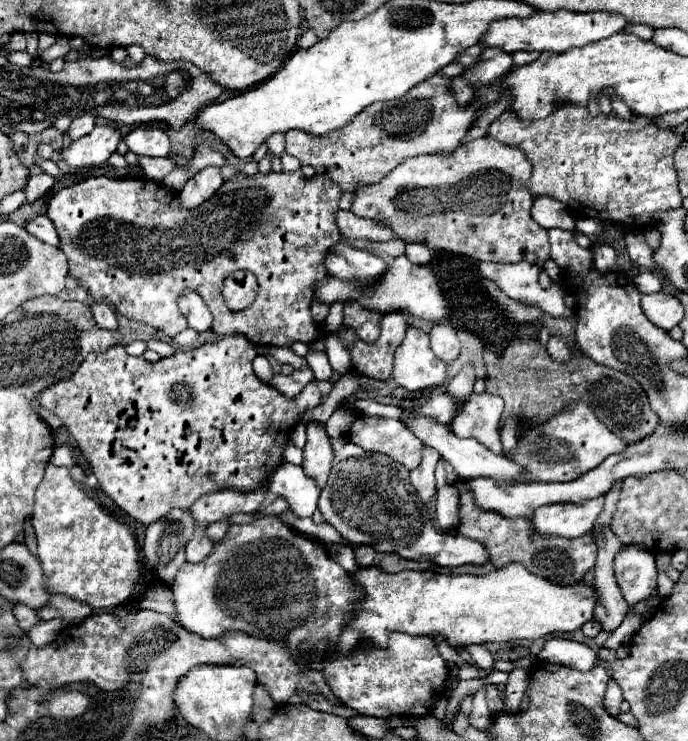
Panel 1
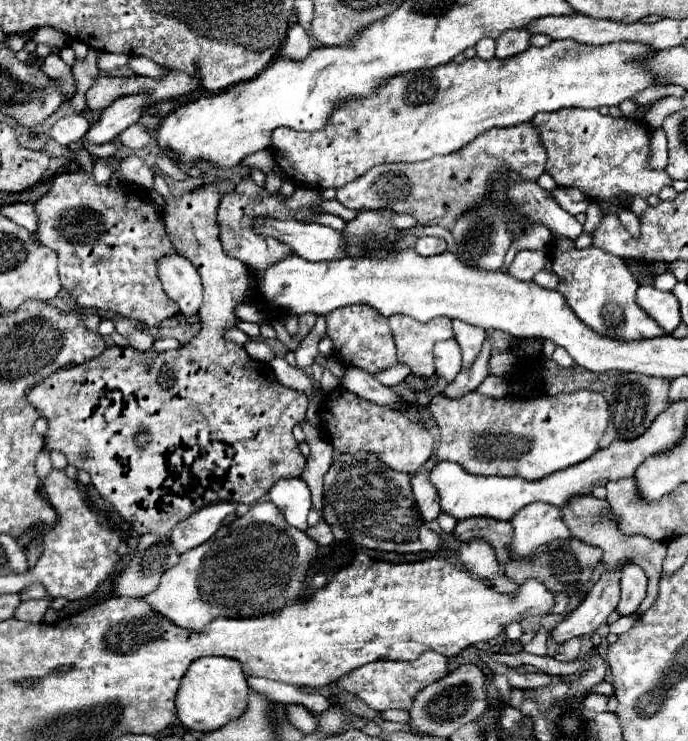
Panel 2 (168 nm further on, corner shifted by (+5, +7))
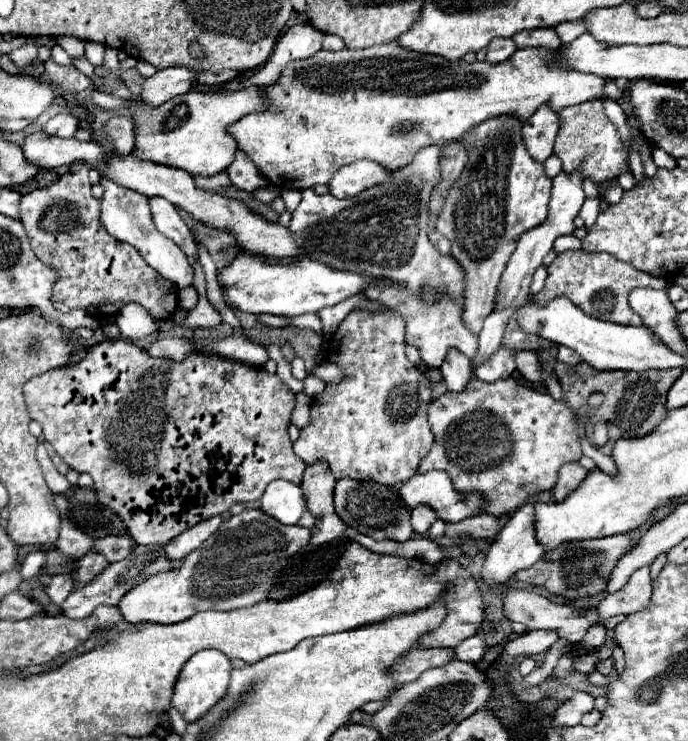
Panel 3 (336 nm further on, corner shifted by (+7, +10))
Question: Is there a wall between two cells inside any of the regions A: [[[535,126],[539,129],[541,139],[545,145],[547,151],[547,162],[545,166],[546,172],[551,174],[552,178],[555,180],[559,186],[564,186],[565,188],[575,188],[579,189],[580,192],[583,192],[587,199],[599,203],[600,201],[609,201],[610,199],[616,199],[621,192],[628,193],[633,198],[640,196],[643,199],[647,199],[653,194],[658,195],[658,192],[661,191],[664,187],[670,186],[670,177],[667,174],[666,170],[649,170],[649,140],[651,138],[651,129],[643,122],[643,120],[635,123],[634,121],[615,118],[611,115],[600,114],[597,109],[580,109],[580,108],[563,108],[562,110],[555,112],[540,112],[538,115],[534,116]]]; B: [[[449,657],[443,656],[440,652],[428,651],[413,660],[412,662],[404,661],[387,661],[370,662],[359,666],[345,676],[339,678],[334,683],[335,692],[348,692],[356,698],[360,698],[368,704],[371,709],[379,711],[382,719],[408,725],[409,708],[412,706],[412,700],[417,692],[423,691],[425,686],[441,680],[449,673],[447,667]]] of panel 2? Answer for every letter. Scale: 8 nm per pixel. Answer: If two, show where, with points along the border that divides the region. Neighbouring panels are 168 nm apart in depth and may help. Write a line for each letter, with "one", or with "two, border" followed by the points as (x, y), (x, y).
A: one
B: two, border (408, 711), (406, 709), (390, 708), (380, 712)

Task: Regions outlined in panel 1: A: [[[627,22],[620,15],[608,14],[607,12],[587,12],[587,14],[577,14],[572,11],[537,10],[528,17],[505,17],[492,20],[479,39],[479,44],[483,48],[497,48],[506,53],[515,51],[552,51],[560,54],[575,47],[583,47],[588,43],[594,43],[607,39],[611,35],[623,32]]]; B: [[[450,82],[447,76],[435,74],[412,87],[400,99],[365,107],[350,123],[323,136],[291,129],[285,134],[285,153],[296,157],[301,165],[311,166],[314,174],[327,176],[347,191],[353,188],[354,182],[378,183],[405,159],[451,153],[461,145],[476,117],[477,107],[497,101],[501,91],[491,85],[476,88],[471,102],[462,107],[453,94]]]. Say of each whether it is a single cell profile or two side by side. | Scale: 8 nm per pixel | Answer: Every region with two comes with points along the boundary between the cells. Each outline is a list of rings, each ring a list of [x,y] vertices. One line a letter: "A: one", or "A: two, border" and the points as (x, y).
A: one
B: one

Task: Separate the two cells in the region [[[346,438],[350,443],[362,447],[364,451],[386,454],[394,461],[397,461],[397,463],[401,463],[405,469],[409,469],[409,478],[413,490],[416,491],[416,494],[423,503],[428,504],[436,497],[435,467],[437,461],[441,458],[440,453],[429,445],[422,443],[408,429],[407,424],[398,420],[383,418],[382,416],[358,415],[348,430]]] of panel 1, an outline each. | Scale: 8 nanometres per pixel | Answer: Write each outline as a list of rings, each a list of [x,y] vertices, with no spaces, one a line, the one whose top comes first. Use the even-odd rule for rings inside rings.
[[[358,415],[346,438],[364,451],[388,455],[405,469],[413,470],[420,465],[424,443],[401,421]]]
[[[424,444],[421,449],[420,465],[413,470],[409,470],[413,490],[416,491],[420,500],[425,504],[431,502],[437,494],[435,467],[440,458],[440,453],[436,449]]]

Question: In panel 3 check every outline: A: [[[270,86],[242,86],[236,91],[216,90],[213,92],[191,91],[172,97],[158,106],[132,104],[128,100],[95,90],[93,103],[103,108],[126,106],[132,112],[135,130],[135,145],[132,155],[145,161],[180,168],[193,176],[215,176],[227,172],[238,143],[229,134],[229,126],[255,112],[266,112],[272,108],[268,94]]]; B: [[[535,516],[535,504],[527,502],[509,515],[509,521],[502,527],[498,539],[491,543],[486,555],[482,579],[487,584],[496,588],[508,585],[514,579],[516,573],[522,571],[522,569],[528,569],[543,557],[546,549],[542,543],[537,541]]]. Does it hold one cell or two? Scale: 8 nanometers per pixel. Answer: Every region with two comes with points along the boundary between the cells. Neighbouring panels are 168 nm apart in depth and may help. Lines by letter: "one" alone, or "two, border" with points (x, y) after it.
A: one
B: one

